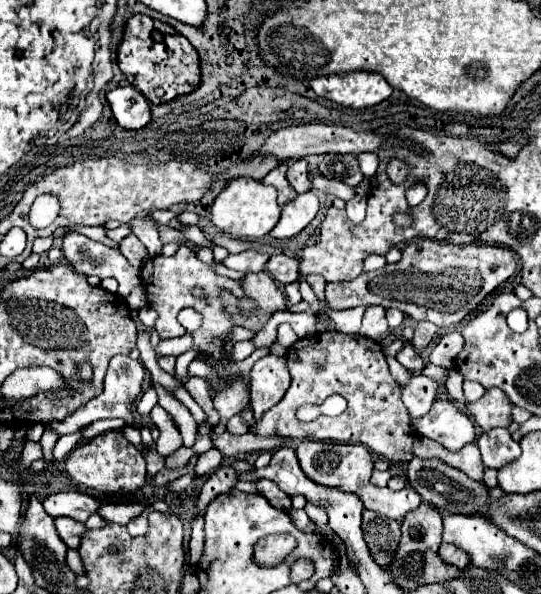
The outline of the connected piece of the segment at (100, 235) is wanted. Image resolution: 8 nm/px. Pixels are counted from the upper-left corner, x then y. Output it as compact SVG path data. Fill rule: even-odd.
M67 225L67 231L76 231L81 233L91 240L101 242L111 248L119 247L117 242L111 241L106 236L106 229L103 226L83 226L83 225Z

